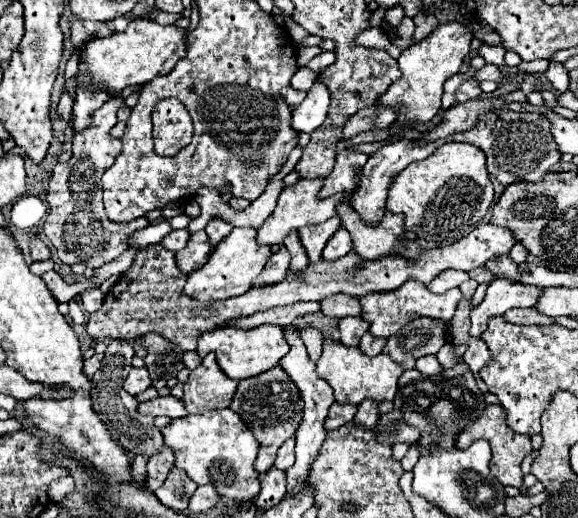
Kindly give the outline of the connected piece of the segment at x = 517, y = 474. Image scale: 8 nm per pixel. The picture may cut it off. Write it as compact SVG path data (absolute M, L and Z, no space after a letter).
M487 405L485 415L481 415L481 419L475 419L473 423L469 423L469 427L465 427L465 433L461 433L461 439L457 439L457 447L459 449L467 449L477 439L485 439L491 445L491 451L493 451L491 471L493 471L493 475L503 485L523 487L521 461L533 451L531 449L531 437L529 435L519 435L519 433L511 431L511 427L507 425L507 413L505 413L505 409L501 405Z

